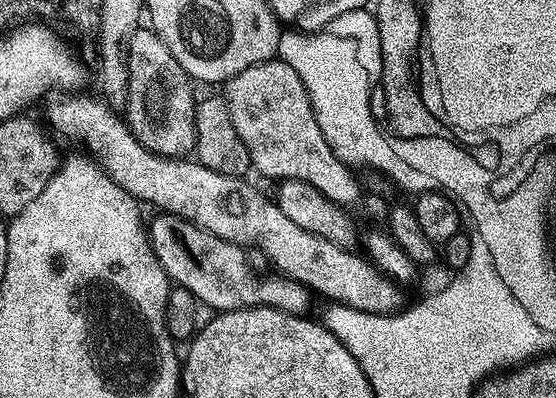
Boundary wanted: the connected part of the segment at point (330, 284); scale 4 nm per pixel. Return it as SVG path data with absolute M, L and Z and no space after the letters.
M71 92L60 100L60 102L55 102L47 110L47 118L51 121L51 126L60 134L63 138L68 138L71 142L84 142L87 145L86 153L90 155L92 159L101 167L104 174L107 177L112 178L117 185L121 188L125 188L125 192L129 192L129 196L133 196L139 203L146 204L147 202L151 206L156 206L154 209L156 211L162 212L164 214L177 214L180 218L184 218L187 222L192 222L197 228L201 228L205 232L209 232L213 236L217 236L221 240L229 240L229 244L237 244L244 248L251 247L253 249L260 249L261 252L265 254L268 258L270 265L274 267L276 271L282 277L292 278L301 283L302 286L307 287L312 295L317 296L320 294L323 298L328 298L326 301L331 304L338 304L340 306L348 306L349 308L357 308L361 312L373 312L374 314L393 314L396 313L404 305L403 294L398 285L392 282L387 275L383 274L379 269L377 269L374 264L371 263L362 253L354 254L356 251L351 248L344 248L338 246L337 244L329 244L329 240L325 240L321 236L313 236L313 232L305 232L305 228L301 228L298 224L293 224L293 220L289 220L285 216L284 212L281 212L281 208L275 200L266 198L261 191L255 186L250 186L247 183L248 179L246 177L234 178L233 176L221 176L221 172L213 172L213 168L205 168L198 160L188 160L187 158L161 158L159 155L149 152L143 145L141 145L134 136L131 135L131 129L127 127L126 121L116 111L112 110L110 106L107 105L106 101L102 97L96 96L96 98L90 98L89 95L83 94L87 92Z

